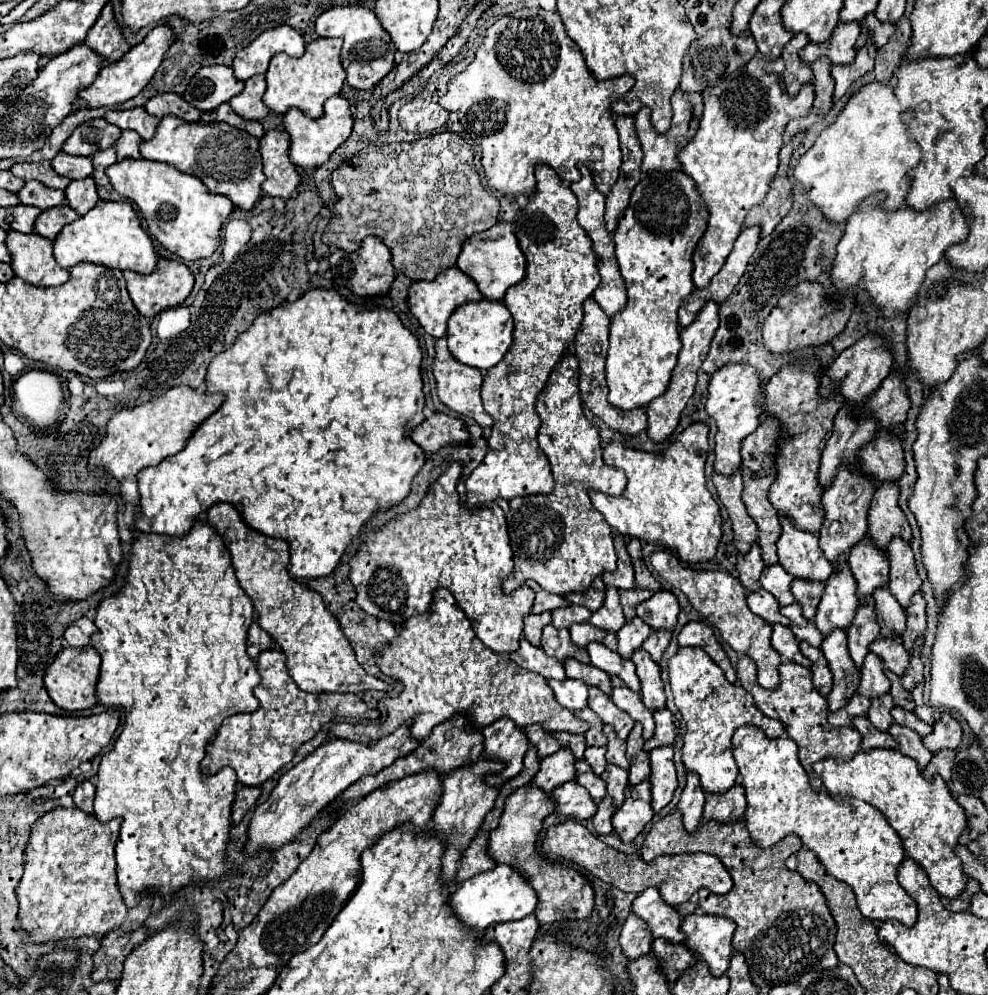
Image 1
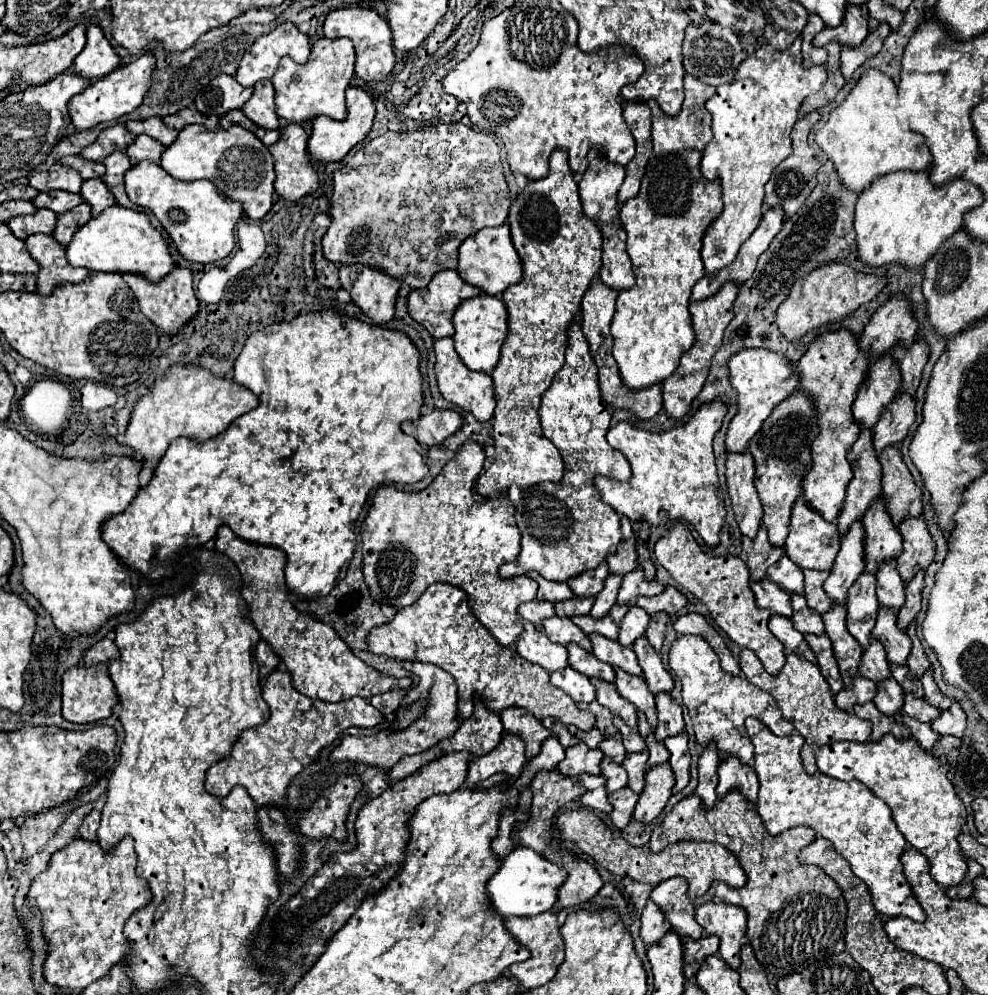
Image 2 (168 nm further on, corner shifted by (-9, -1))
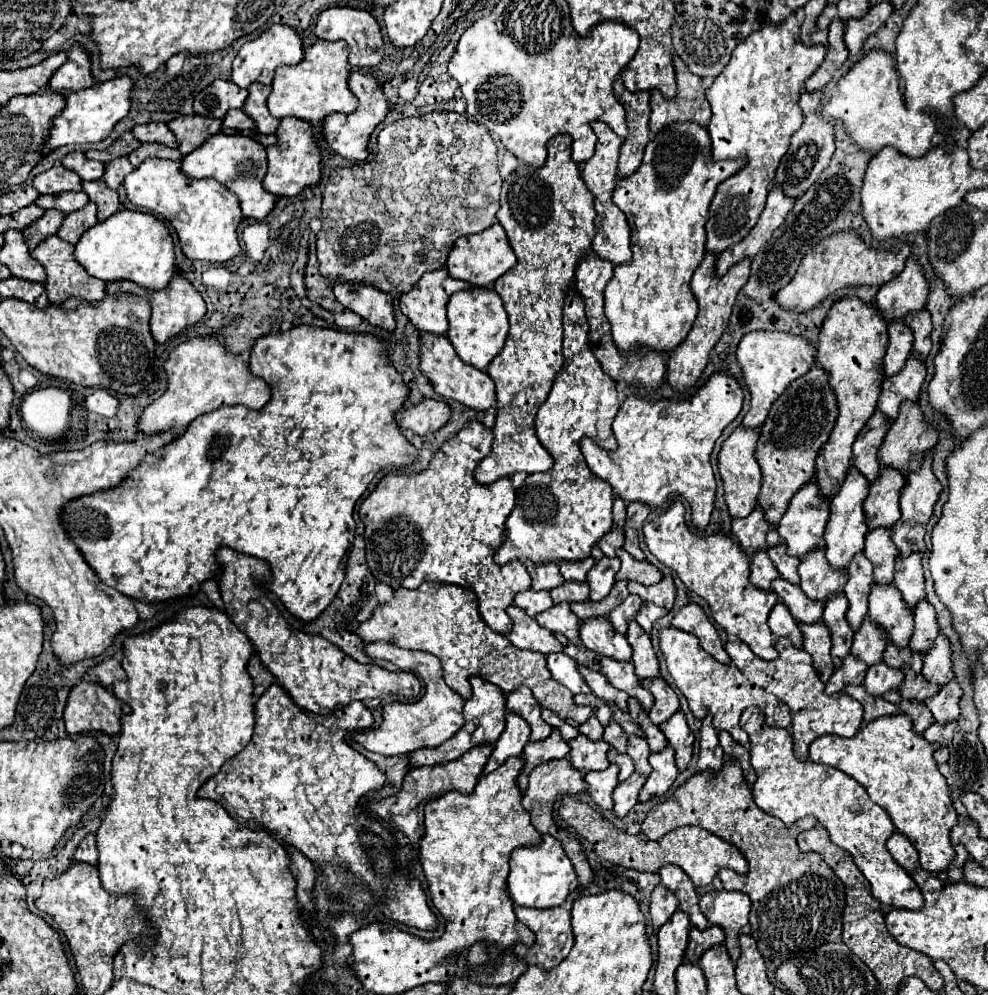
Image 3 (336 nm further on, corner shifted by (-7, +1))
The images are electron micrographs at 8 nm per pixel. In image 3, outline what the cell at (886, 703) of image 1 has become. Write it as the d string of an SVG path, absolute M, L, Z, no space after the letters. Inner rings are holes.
M885 663L873 665L867 669L865 675L865 689L869 695L873 697L881 697L889 691L899 691L901 689L901 681L903 681L903 671L893 669Z

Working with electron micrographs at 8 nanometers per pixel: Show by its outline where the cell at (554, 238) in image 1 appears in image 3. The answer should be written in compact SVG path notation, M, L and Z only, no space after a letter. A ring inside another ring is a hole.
M555 135L547 141L547 149L549 155L543 167L533 169L521 165L503 181L501 191L497 219L517 255L517 267L493 285L509 315L509 333L501 353L487 369L497 389L497 419L493 427L493 449L475 469L475 479L481 485L519 471L539 473L553 467L551 453L547 453L535 435L535 415L563 365L561 311L567 289L573 287L575 269L591 251L595 209L593 195L585 187L577 163L571 161L571 137ZM529 203L533 203L533 211Z

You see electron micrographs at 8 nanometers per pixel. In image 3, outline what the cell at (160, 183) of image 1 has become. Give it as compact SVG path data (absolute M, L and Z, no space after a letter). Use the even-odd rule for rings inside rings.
M145 159L125 177L127 197L133 205L167 219L177 231L187 259L223 263L239 253L237 227L243 219L237 195L213 179L191 179L179 171L179 161Z

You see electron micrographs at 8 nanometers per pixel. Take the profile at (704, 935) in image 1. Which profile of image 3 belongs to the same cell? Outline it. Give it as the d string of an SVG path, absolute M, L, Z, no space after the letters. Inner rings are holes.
M709 891L699 901L701 913L711 925L719 925L725 931L725 947L733 961L739 959L739 931L747 925L751 899L745 893L735 891Z

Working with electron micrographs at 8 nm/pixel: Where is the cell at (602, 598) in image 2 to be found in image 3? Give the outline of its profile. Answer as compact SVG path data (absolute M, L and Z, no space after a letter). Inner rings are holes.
M603 557L587 575L587 583L591 587L591 601L601 601L609 595L609 591L615 585L615 573L619 571L619 559Z

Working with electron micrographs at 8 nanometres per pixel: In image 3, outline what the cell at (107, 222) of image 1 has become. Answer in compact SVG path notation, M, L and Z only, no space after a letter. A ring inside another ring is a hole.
M119 209L109 219L87 229L75 245L73 257L91 273L103 281L129 279L145 289L167 287L175 273L173 237L163 221L151 213Z

